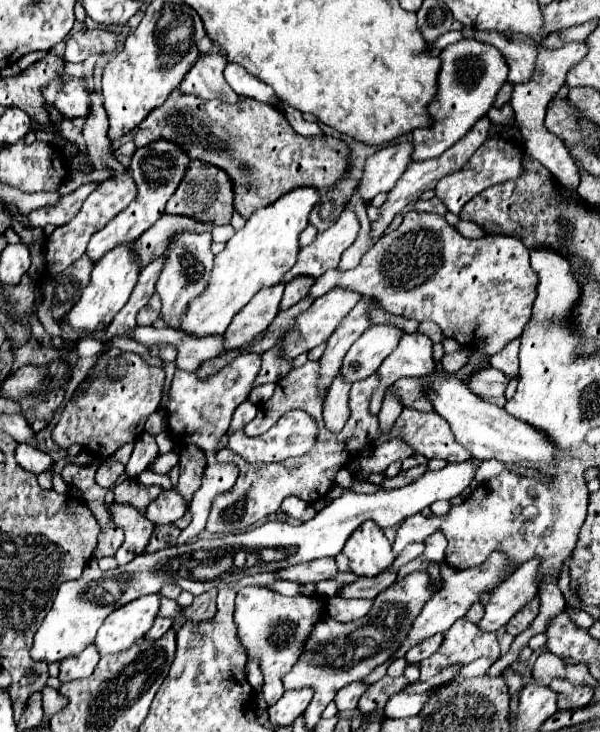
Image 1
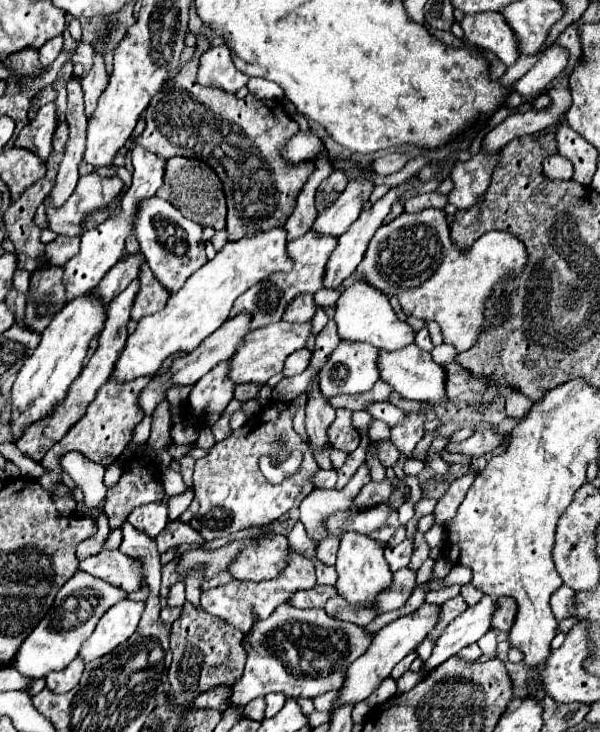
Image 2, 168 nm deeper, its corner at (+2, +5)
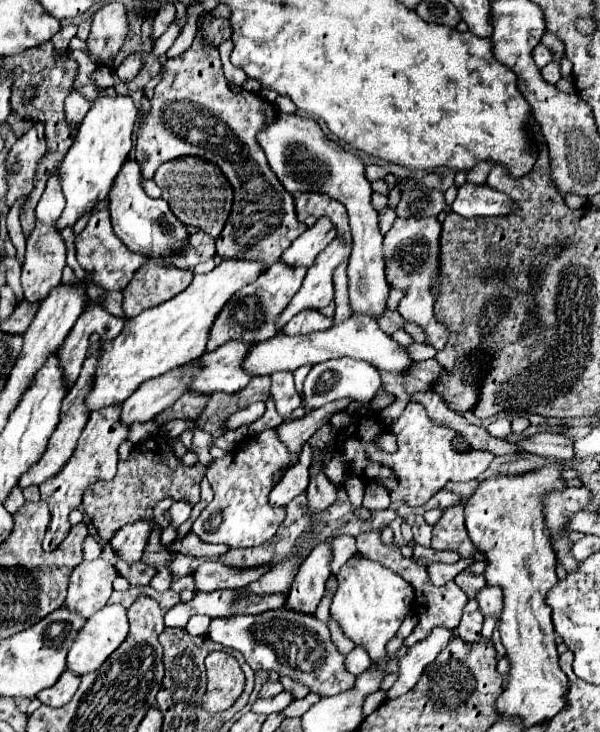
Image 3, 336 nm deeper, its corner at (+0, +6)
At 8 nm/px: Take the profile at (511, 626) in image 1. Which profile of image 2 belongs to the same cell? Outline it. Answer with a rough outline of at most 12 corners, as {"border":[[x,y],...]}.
{"border":[[498,598],[490,624],[508,632],[516,616],[514,598]]}

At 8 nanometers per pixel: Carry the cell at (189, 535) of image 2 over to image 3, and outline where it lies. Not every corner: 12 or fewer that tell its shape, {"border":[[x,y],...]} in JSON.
{"border":[[192,531],[166,549],[188,555],[218,557],[226,545],[198,541]]}

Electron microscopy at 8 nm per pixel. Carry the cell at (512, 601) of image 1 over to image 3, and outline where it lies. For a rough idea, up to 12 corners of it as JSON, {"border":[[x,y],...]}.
{"border":[[438,627],[400,659],[400,677],[386,697],[408,693],[456,635]]}

